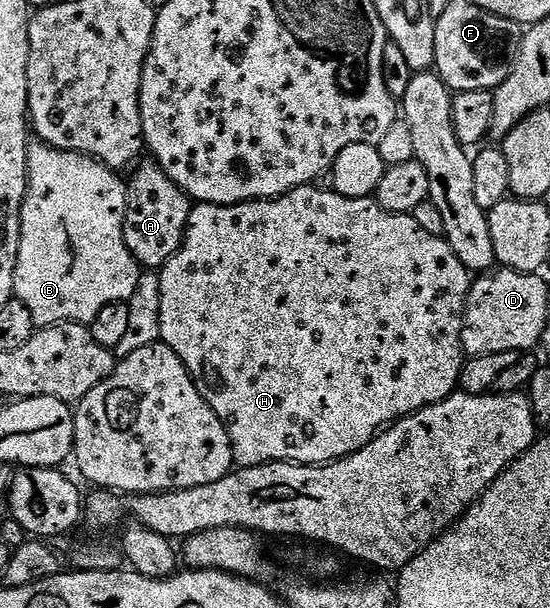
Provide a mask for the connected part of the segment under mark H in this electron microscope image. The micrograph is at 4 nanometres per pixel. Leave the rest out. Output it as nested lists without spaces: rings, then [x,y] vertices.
[[[304,185],[289,193],[284,193],[282,197],[270,197],[267,201],[244,201],[238,205],[194,204],[189,210],[189,226],[185,228],[185,242],[181,244],[179,252],[165,264],[165,268],[159,273],[162,289],[160,340],[169,345],[171,351],[175,351],[175,355],[179,355],[179,359],[183,359],[187,371],[193,376],[194,383],[197,384],[197,390],[203,395],[203,399],[211,407],[211,411],[215,411],[215,415],[219,415],[219,419],[224,423],[231,439],[234,462],[241,467],[267,465],[270,461],[291,461],[295,465],[327,465],[331,461],[350,457],[355,451],[367,447],[367,443],[371,443],[378,433],[392,425],[393,422],[400,421],[402,417],[410,417],[412,413],[417,413],[429,405],[434,405],[450,397],[458,388],[461,380],[461,366],[467,357],[465,350],[461,348],[461,332],[463,331],[463,315],[471,284],[471,274],[467,267],[463,267],[463,263],[459,263],[459,255],[455,255],[455,251],[451,251],[451,247],[444,237],[436,237],[423,231],[423,227],[419,227],[419,223],[415,223],[415,219],[410,214],[383,211],[383,207],[379,207],[379,203],[373,197],[351,199],[334,193],[329,187],[317,188],[313,185]]]

